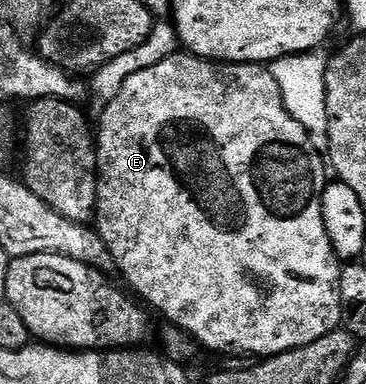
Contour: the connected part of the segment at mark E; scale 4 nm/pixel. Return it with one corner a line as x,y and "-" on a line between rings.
177,54
166,58
162,62
158,62
158,66
149,66
147,70
138,70
138,74
126,78
126,82
122,85
122,90
118,90
118,98
114,98
114,102
110,102
105,106
103,112
99,113
98,120
100,120
100,128
98,124
98,131
95,133
97,178
94,227
96,231
99,232
100,237
106,242
106,246
110,250
118,272
120,268
121,274
128,279
128,284
133,289
130,287
128,288
131,289
149,309
157,308
157,310
168,319
167,323
169,325
178,327
184,332
187,332
199,347
201,344
202,347
209,348
212,352
233,352
236,356
256,356
252,358
277,356
280,352
289,352
298,346
306,346
310,342
314,342
318,338
325,336
328,332
333,331
333,329
341,323
340,270
342,264
336,255
330,238
326,234
326,222
322,222
322,198
324,197
325,187
330,180
330,177
324,173
326,160
325,157
324,160
320,157
321,149
312,141
307,130
292,117
290,110
286,110
284,99
282,98
282,90
278,90
278,82
274,82
274,74
272,73
271,67
263,64
221,64
219,60
204,60
201,56

